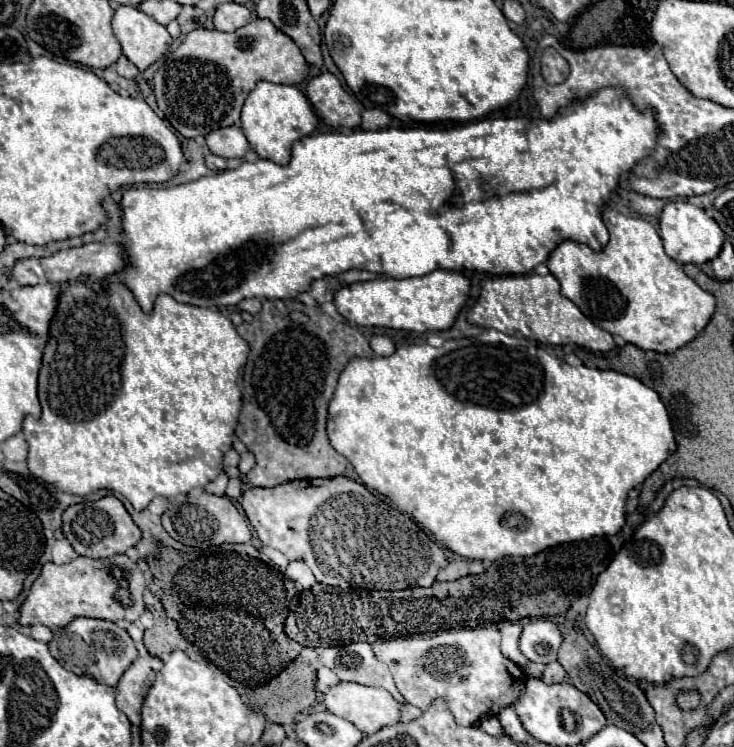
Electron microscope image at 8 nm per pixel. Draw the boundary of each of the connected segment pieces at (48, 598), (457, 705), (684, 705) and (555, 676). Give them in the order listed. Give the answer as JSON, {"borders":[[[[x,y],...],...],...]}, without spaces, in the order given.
{"borders":[[[[111,556],[111,558],[103,558],[103,560],[93,560],[93,558],[75,558],[67,564],[53,564],[47,562],[41,570],[41,574],[37,576],[37,580],[33,582],[25,602],[19,608],[19,624],[21,626],[33,626],[33,624],[47,624],[49,628],[61,628],[67,626],[69,622],[73,622],[79,616],[87,616],[87,618],[103,618],[103,620],[129,620],[135,622],[139,618],[139,614],[145,608],[143,602],[143,590],[147,588],[145,584],[145,576],[143,572],[137,568],[137,562],[129,560],[127,556]]],[[[495,624],[475,626],[475,628],[453,628],[453,630],[441,630],[437,634],[419,634],[409,638],[393,638],[393,640],[379,640],[373,644],[375,656],[391,666],[391,674],[395,678],[397,690],[401,696],[421,708],[427,710],[433,698],[441,696],[447,700],[457,724],[461,726],[479,726],[483,718],[499,716],[499,712],[507,706],[513,706],[525,692],[525,672],[515,662],[503,656],[501,648],[501,634]]],[[[683,690],[675,694],[675,702],[681,710],[695,710],[699,706],[699,694],[695,690]]],[[[551,662],[545,672],[543,672],[543,678],[541,678],[545,684],[557,684],[557,682],[563,682],[565,680],[565,670],[559,662]]]]}

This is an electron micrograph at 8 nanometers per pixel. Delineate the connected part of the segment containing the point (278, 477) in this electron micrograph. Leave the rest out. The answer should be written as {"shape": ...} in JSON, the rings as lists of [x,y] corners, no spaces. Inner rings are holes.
{"shape":[[[265,300],[263,310],[251,324],[243,322],[237,326],[237,332],[249,342],[251,352],[243,374],[243,410],[235,434],[255,454],[257,464],[251,472],[247,472],[247,480],[253,486],[277,486],[287,480],[333,478],[343,474],[347,468],[347,458],[341,456],[327,438],[327,408],[347,362],[355,356],[373,358],[375,354],[359,330],[335,322],[331,316],[319,310],[319,306],[301,306],[307,308],[307,330],[305,324],[293,322],[289,318],[295,308],[283,306],[279,300]]]}

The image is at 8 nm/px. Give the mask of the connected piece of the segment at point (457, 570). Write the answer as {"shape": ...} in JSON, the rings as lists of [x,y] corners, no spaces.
{"shape":[[[453,560],[439,570],[437,580],[457,580],[469,574],[483,574],[485,566],[479,560]]]}

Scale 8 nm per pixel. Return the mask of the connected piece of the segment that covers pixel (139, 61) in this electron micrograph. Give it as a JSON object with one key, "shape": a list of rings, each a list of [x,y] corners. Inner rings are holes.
{"shape":[[[119,6],[115,10],[113,32],[123,54],[139,68],[139,72],[157,62],[173,42],[165,26],[133,6]]]}

